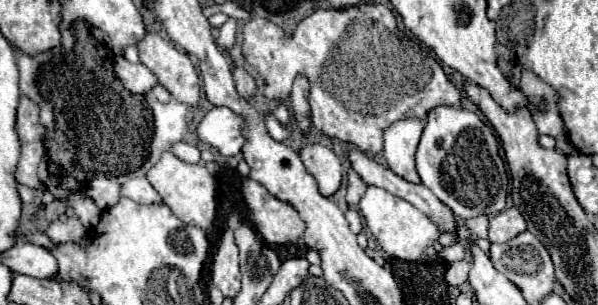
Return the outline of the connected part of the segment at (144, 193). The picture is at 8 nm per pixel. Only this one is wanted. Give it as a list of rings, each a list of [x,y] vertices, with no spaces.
[[[133,177],[121,185],[121,195],[129,197],[137,203],[161,203],[157,191],[153,191],[151,183],[145,177]]]

